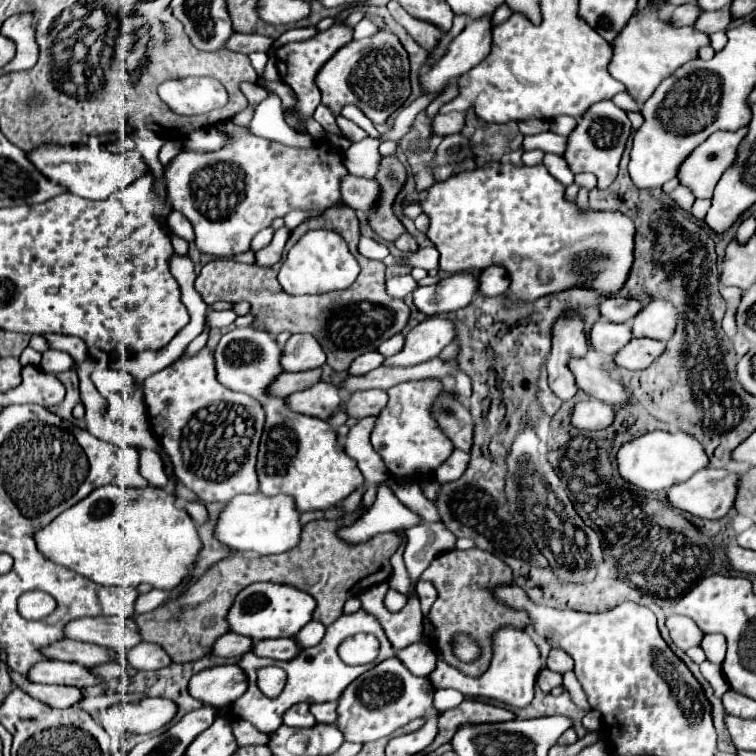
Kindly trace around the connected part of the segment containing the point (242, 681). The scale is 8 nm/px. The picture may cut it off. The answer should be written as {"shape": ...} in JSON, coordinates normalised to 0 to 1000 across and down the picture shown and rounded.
{"shape":[[[312,878],[272,884],[257,892],[249,902],[249,913],[257,923],[288,939],[317,923],[325,915],[325,907],[328,899]]]}

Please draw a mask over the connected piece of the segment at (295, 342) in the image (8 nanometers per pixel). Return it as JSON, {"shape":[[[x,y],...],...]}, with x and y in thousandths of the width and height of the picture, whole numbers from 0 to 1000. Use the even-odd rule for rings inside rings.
{"shape":[[[389,442],[376,458],[373,484],[378,492],[399,492],[421,487],[431,479],[423,452],[413,442]]]}

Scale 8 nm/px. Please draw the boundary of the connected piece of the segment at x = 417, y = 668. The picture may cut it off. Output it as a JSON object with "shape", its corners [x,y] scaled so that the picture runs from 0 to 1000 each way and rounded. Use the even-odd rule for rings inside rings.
{"shape":[[[548,849],[537,854],[526,862],[526,870],[534,876],[534,881],[540,881],[548,894],[569,894],[579,876],[579,868],[571,854],[561,849]]]}

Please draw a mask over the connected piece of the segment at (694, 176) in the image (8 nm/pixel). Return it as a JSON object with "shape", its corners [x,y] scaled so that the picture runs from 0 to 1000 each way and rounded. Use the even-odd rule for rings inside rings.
{"shape":[[[989,167],[974,175],[944,175],[931,185],[899,222],[897,238],[902,246],[913,249],[921,262],[942,262],[942,251],[952,238],[958,225],[968,220],[974,209],[976,190],[989,177]]]}

